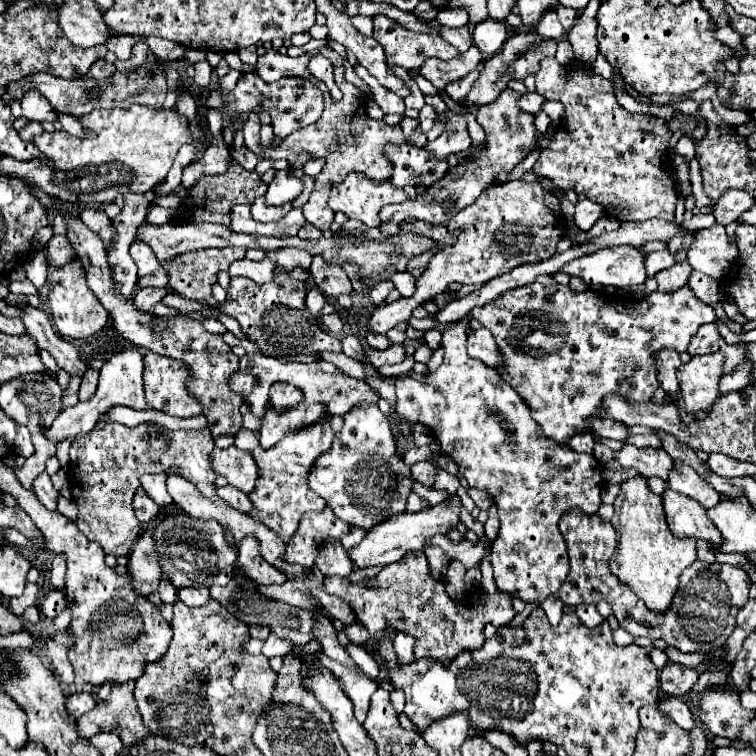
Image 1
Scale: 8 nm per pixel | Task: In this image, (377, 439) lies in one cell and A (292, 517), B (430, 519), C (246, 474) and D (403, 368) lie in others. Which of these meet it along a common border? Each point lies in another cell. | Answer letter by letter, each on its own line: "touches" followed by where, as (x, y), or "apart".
A: touches (312, 468)
B: touches (387, 519)
C: apart
D: apart

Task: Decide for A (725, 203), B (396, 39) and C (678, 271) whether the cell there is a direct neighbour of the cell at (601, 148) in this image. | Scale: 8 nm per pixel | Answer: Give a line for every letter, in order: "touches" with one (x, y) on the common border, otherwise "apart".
A: apart
B: apart
C: apart

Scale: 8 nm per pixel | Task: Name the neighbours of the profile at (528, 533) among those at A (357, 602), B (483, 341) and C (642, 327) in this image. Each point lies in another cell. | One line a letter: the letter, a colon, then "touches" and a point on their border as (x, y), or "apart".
A: touches (505, 592)
B: touches (476, 358)
C: touches (529, 408)

